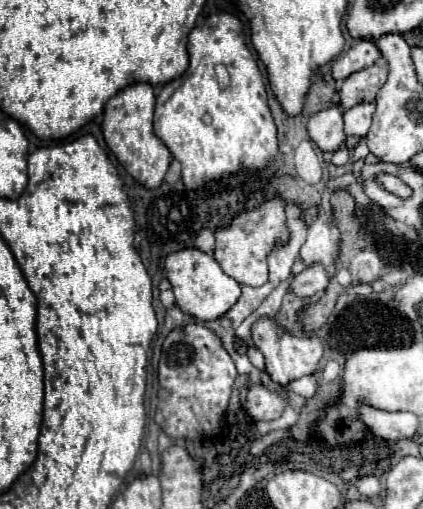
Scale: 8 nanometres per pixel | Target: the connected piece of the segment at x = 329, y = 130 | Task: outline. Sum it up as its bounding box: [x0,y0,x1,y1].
[308,105,346,151]

